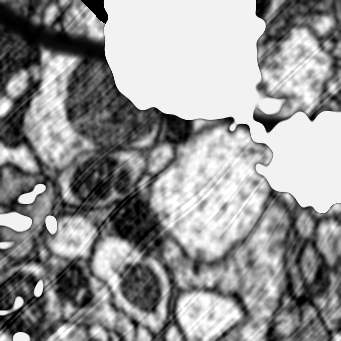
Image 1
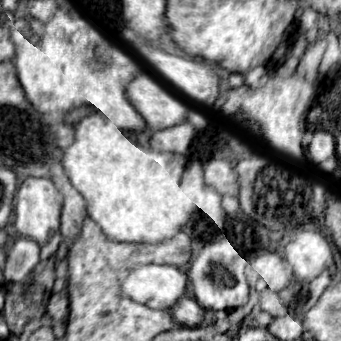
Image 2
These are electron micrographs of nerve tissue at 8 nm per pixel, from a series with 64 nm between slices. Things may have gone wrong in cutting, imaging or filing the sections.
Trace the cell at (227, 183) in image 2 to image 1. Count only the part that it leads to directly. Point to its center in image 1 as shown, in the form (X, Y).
(161, 155)

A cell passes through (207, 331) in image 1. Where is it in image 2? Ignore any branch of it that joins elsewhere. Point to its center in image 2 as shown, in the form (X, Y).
(157, 286)

